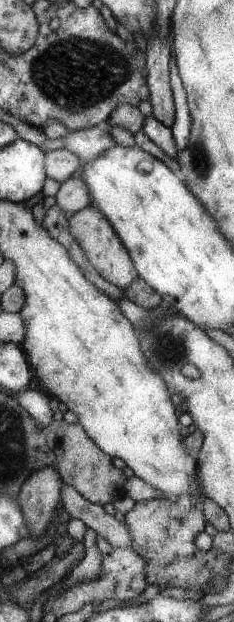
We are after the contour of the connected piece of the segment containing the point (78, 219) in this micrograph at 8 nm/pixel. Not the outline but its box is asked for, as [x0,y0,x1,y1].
[68,205,139,290]

